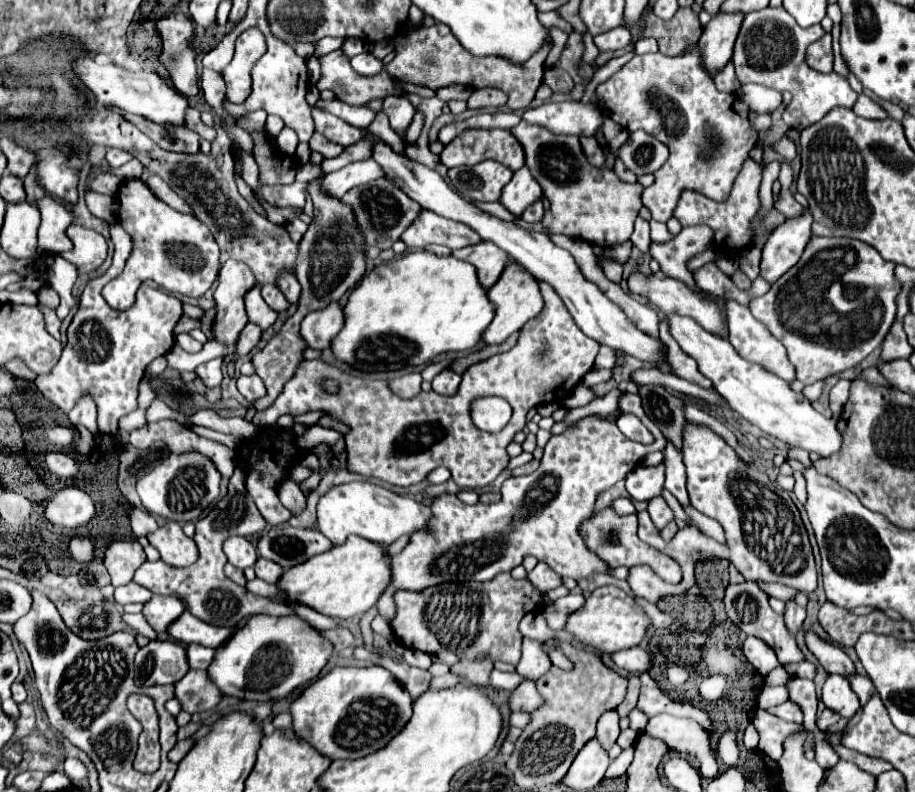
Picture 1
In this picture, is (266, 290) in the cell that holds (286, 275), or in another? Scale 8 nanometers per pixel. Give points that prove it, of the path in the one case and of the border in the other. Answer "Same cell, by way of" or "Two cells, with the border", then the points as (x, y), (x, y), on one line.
Two cells, with the border (277, 284), (279, 286), (279, 289), (283, 292), (283, 295), (285, 295), (285, 299), (287, 299), (290, 305)

